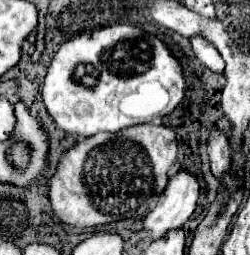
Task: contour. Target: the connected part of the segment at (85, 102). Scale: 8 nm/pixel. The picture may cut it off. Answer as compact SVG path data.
M116 24L100 28L92 34L80 34L60 46L48 66L48 74L42 84L42 100L60 130L88 138L98 132L118 132L122 128L152 122L154 118L170 114L180 104L184 88L182 68L162 40L136 26Z

